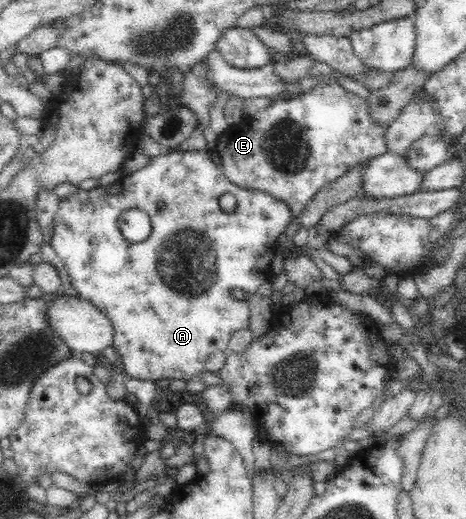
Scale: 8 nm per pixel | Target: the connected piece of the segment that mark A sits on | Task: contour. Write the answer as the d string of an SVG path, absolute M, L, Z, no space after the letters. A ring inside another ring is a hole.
M173 149L159 156L152 157L146 167L132 175L122 177L113 184L108 185L105 183L104 186L91 190L79 189L77 193L61 198L59 209L54 215L48 237L50 245L54 248L61 261L63 261L65 269L67 269L74 292L78 293L81 298L90 301L112 325L112 347L116 349L116 355L119 355L119 359L121 359L123 371L125 370L125 373L134 379L153 379L165 384L167 381L174 379L189 381L197 378L201 373L217 372L221 369L221 366L225 365L231 333L251 325L258 307L254 299L237 300L233 297L231 291L238 288L248 294L252 294L254 297L258 287L264 281L268 281L271 275L270 265L276 250L276 241L279 239L279 235L285 231L291 219L291 212L284 203L273 199L266 193L252 191L251 189L241 189L227 181L223 173L221 173L220 167L214 163L207 150L189 151L185 154ZM225 193L232 194L237 201L237 207L231 213L221 209L219 204L219 198ZM131 208L147 212L152 223L152 231L149 237L145 241L141 241L141 243L127 241L118 226L121 212Z

